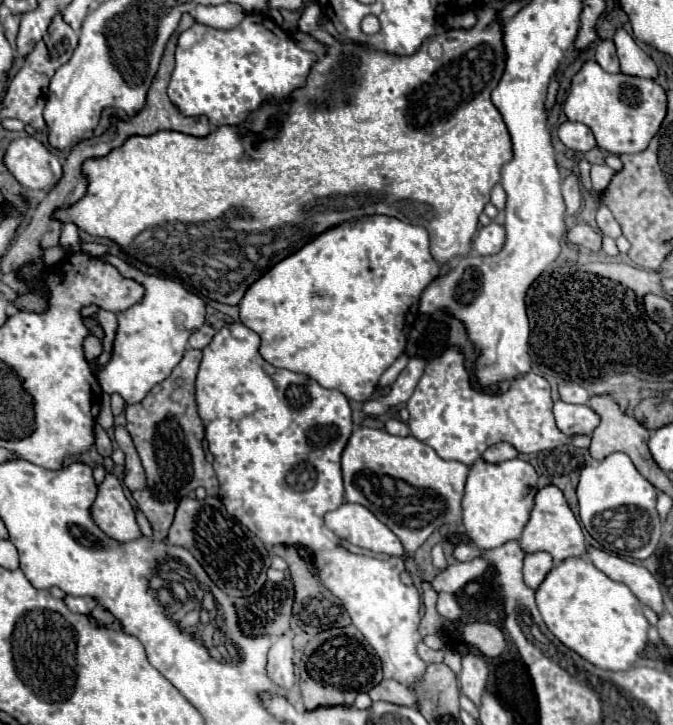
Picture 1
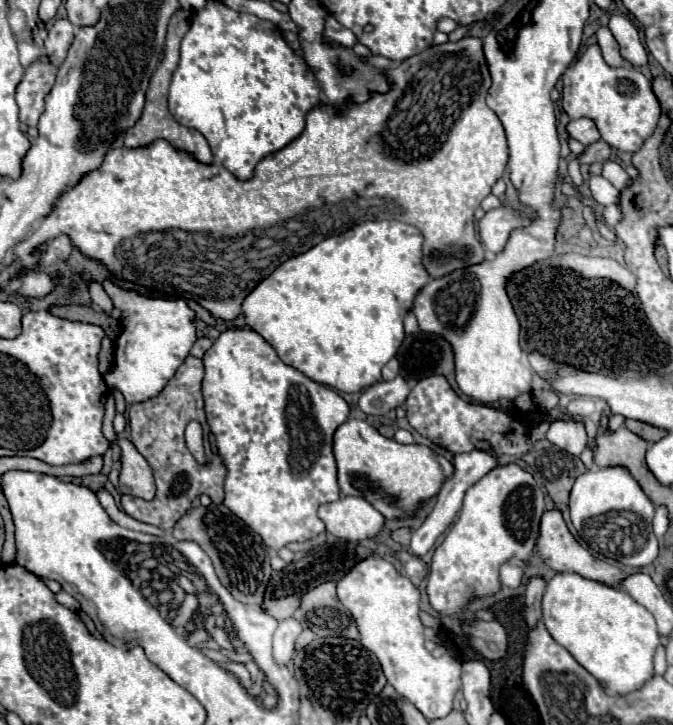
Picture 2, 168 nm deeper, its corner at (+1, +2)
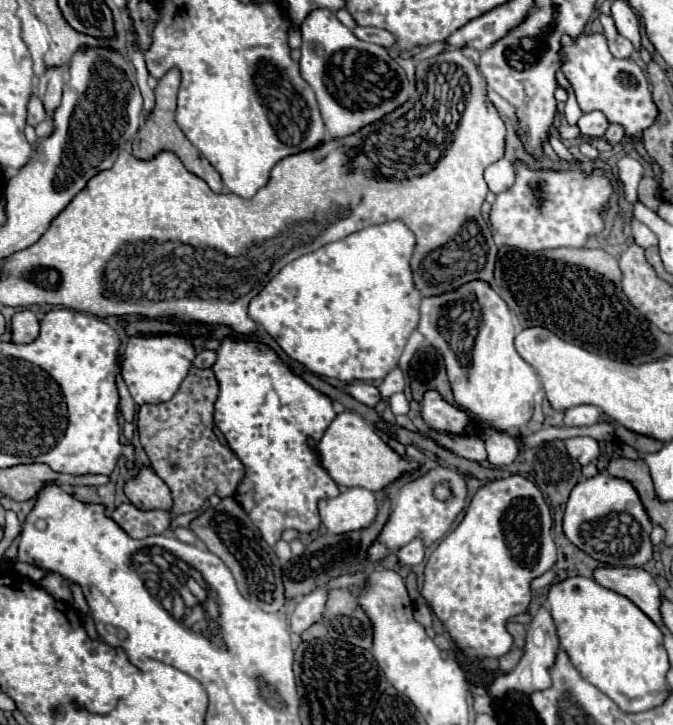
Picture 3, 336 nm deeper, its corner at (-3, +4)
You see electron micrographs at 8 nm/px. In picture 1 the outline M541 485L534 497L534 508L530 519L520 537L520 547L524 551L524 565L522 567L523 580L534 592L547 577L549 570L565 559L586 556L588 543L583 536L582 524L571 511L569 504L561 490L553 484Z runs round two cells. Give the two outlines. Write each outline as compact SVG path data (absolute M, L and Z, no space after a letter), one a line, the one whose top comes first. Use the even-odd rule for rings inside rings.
M553 484L541 485L537 495L534 497L534 508L530 513L530 519L520 537L520 547L524 554L544 551L550 553L554 566L570 559L571 557L586 556L588 543L583 536L582 524L571 511L569 504L561 490Z
M540 551L526 555L522 567L525 585L536 592L539 585L541 585L545 577L547 577L549 570L553 569L553 566L553 558L550 553Z

